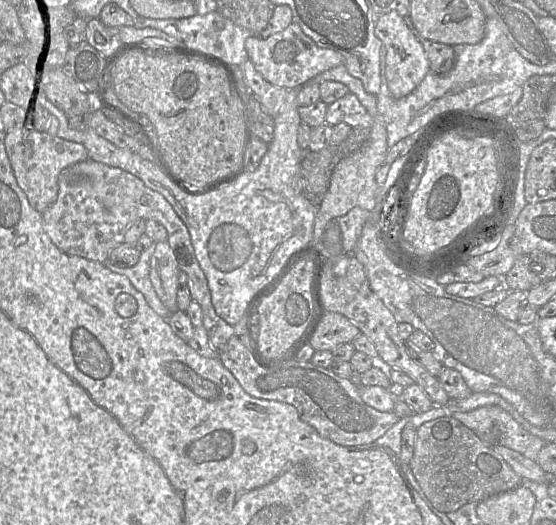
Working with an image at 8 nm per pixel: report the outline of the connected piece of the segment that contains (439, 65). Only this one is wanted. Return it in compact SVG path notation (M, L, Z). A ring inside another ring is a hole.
M410 16L403 17L406 25L411 30L415 38L423 46L429 61L429 72L437 75L445 75L455 64L455 54L453 46L434 42L423 38L414 27Z

